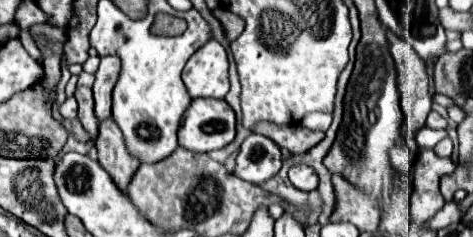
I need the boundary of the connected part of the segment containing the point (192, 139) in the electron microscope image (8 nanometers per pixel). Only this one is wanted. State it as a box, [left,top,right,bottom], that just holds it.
[179,98,235,152]

